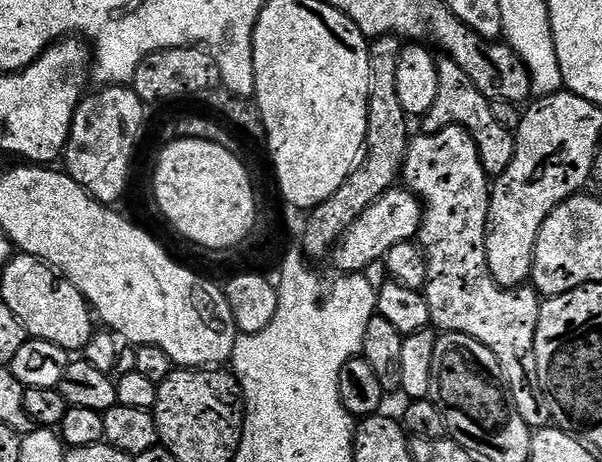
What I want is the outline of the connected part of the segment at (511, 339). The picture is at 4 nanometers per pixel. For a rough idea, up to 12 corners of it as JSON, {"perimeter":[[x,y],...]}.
{"perimeter":[[461,124],[411,137],[424,297],[439,331],[486,345],[533,430],[550,422],[533,352],[541,301],[501,288],[490,177]]}

